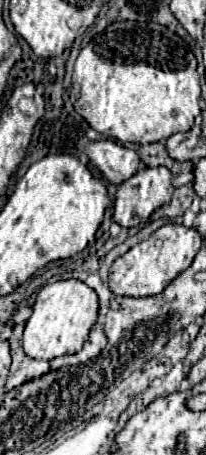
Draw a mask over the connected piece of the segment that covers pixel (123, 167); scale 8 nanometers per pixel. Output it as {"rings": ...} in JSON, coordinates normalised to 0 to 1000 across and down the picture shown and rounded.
{"rings":[[[500,305],[442,312],[422,325],[432,356],[558,409],[626,396],[675,365],[675,343],[558,308]]]}

